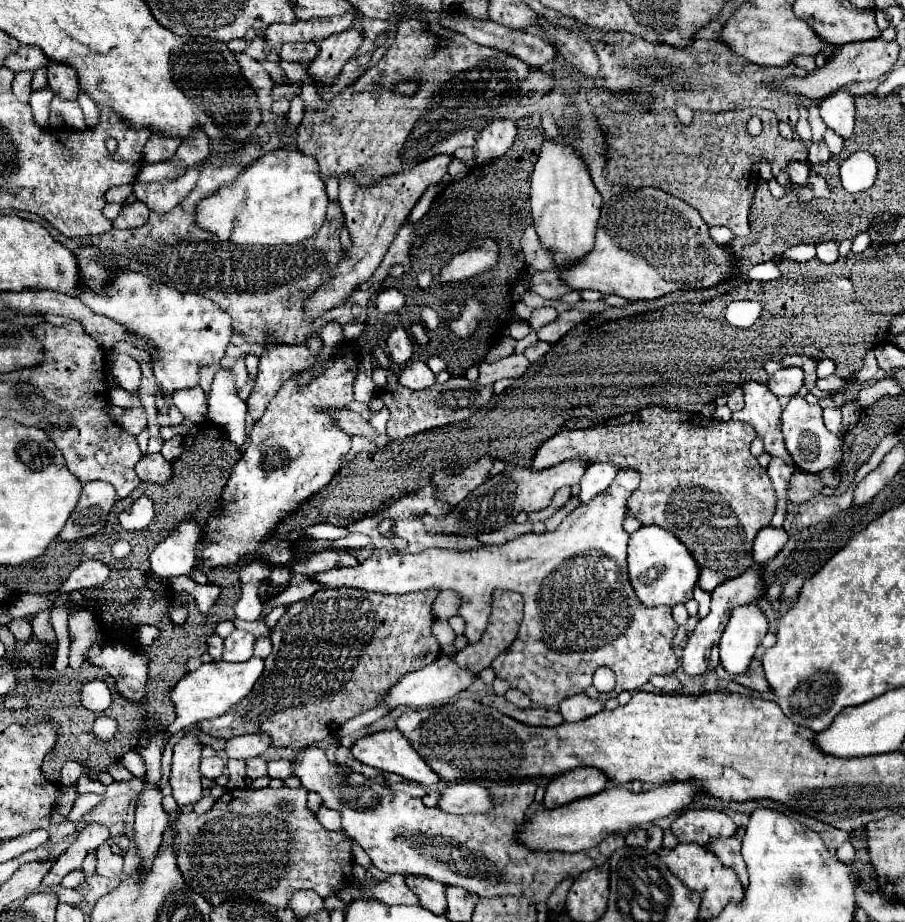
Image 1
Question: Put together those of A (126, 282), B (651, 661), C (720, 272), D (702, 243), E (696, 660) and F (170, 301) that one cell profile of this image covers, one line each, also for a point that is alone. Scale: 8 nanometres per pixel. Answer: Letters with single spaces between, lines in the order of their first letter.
A F
B
C D
E

